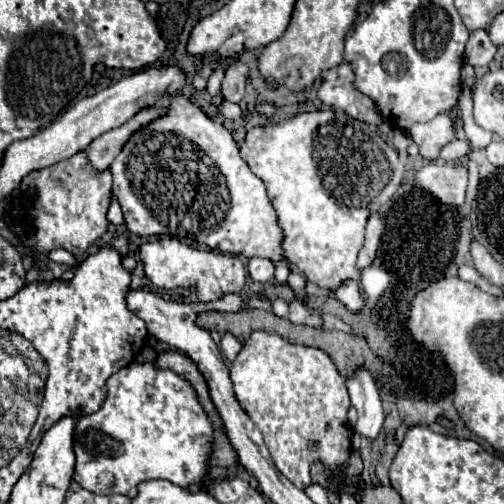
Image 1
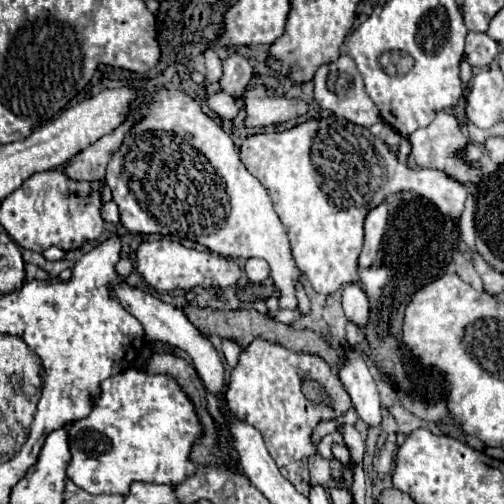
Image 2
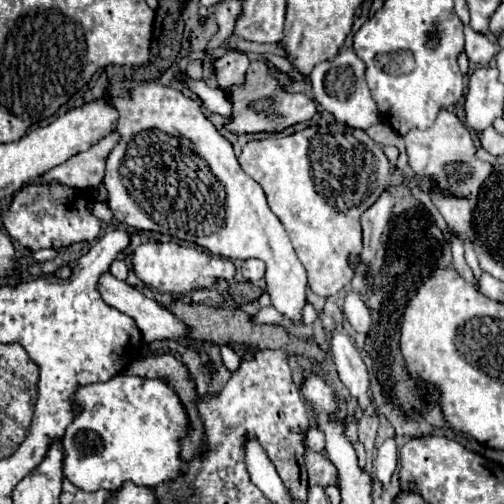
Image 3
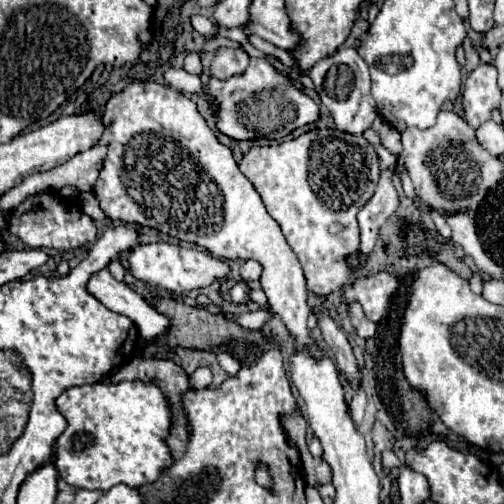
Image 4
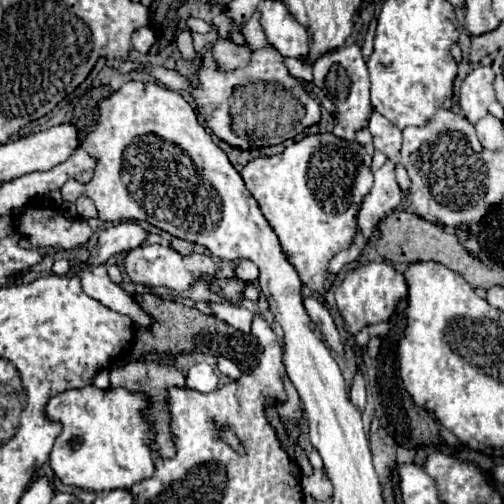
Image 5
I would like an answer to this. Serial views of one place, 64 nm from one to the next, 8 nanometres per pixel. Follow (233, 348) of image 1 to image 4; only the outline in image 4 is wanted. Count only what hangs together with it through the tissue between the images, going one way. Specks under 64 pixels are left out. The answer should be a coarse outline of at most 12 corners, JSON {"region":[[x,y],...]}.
{"region":[[218,354],[218,364],[230,376],[236,376],[240,364],[230,354]]}

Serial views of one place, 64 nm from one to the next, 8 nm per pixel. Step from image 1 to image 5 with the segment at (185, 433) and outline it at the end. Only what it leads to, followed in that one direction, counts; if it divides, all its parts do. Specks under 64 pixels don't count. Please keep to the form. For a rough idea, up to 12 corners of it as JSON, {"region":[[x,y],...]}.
{"region":[[84,386],[52,396],[50,456],[86,492],[152,476],[140,394]]}

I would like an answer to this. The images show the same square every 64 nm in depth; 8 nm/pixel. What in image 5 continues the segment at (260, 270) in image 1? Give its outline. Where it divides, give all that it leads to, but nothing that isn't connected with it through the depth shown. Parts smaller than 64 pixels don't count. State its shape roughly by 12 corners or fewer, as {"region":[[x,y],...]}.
{"region":[[240,260],[234,268],[236,278],[252,282],[258,268],[250,260]]}

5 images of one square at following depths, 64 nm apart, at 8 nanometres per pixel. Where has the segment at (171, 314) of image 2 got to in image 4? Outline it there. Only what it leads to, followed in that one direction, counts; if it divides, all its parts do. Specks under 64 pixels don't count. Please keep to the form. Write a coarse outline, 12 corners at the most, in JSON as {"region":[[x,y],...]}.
{"region":[[90,276],[88,292],[112,312],[128,316],[144,340],[170,322],[140,294],[110,276]]}

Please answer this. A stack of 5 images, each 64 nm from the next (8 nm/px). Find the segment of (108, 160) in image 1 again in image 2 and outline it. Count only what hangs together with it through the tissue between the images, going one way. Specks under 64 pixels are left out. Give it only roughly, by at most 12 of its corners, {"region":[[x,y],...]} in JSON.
{"region":[[136,118],[64,164],[76,182],[104,180],[106,164]]}

